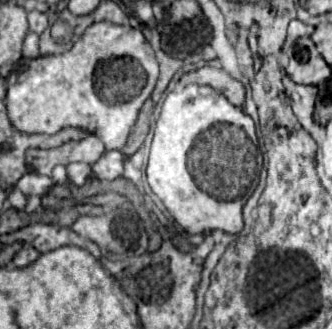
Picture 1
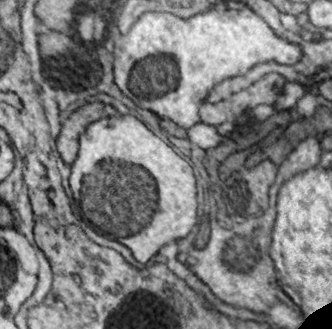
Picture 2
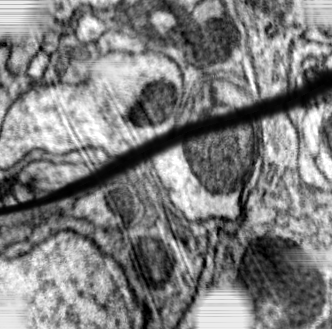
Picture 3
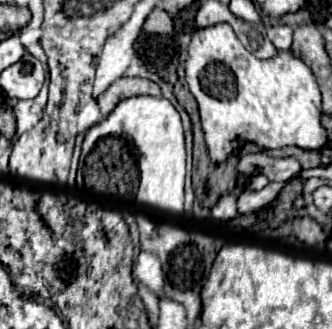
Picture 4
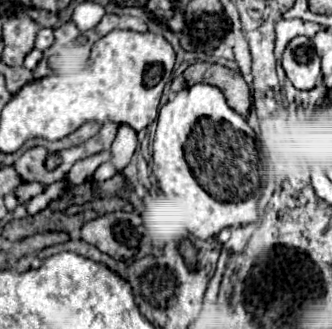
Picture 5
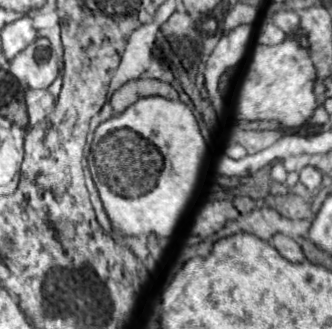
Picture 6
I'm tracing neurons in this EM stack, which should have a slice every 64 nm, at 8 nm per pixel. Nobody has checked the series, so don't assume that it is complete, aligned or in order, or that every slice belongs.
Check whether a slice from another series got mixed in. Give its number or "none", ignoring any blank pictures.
none

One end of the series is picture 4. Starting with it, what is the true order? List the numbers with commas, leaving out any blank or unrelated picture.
4, 6, 1, 2, 3, 5

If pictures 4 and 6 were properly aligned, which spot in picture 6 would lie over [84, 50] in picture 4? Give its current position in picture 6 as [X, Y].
[105, 45]

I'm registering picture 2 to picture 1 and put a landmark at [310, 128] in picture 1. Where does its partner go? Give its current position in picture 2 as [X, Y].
[24, 219]

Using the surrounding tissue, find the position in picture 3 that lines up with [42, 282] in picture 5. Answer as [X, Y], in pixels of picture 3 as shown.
[32, 268]

